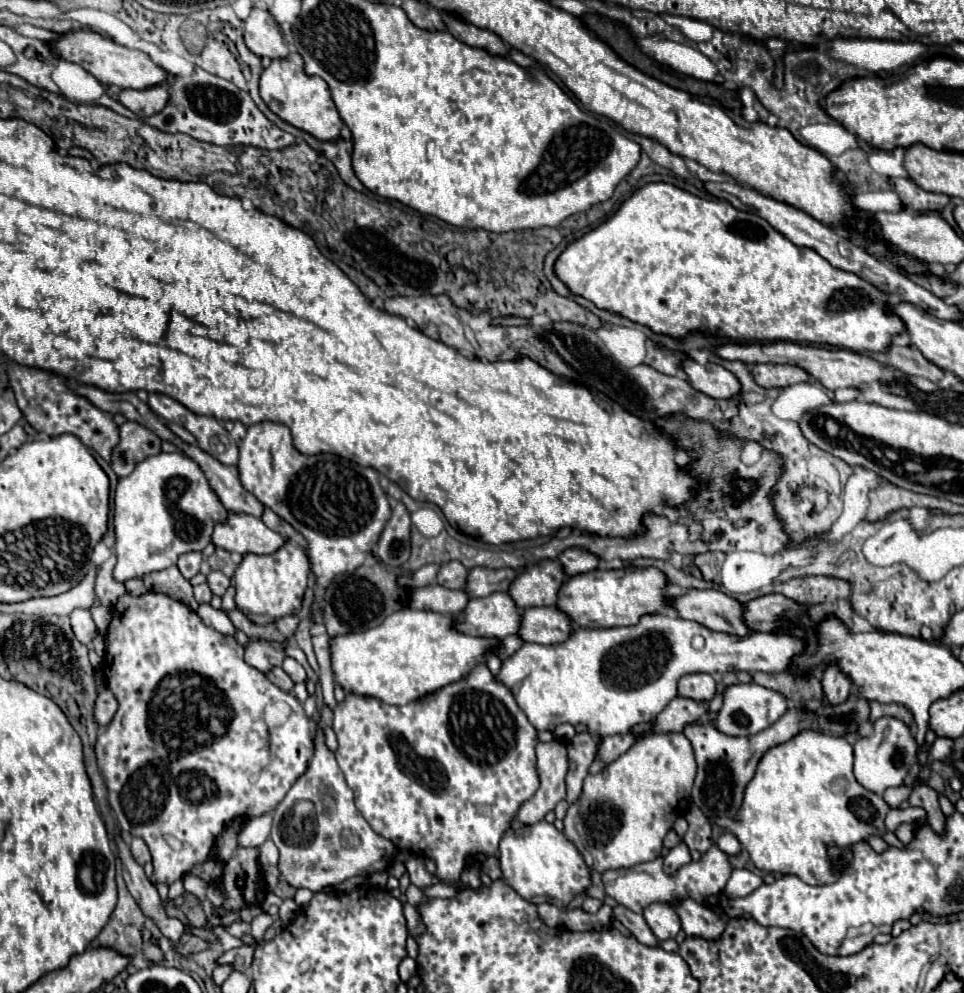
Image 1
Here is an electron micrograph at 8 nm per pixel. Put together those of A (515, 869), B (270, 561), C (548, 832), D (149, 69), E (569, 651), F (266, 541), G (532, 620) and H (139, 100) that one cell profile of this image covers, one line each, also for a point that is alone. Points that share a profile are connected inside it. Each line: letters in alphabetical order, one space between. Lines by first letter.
A C
B
D
E
F
G
H

